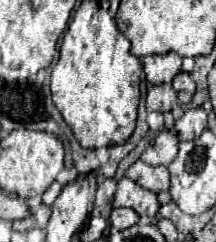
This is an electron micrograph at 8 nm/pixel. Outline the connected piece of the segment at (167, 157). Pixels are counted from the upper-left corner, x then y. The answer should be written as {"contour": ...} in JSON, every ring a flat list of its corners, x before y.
{"contour":[[162,130,156,136,154,144,144,150,140,160,150,164,150,166,160,166,160,164,168,166,176,158,176,154,178,154,178,138,176,138,176,134,170,132,170,130]]}

